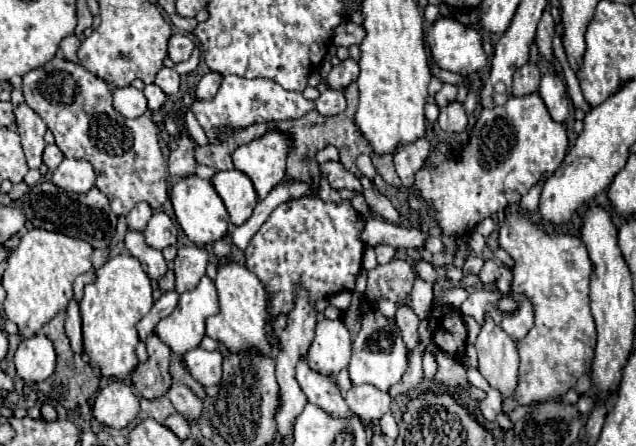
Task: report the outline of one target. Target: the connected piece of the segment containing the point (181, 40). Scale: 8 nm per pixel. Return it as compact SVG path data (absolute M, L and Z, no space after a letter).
M173 34L169 38L169 46L167 46L167 56L177 64L177 62L185 62L189 60L191 52L195 48L195 42L187 36L187 34Z

